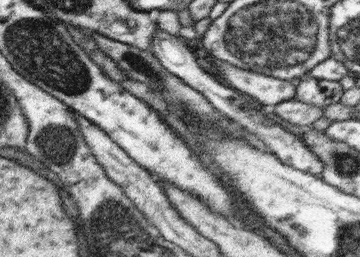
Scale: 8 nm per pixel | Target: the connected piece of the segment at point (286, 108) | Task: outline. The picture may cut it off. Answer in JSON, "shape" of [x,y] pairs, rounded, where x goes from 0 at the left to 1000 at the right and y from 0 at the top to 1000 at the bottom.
{"shape":[[[808,385],[761,412],[733,412],[736,444],[758,436],[764,447],[781,455],[808,479],[808,486],[831,490],[839,502],[864,494],[872,471],[892,459],[903,416],[875,416],[822,385]]]}

